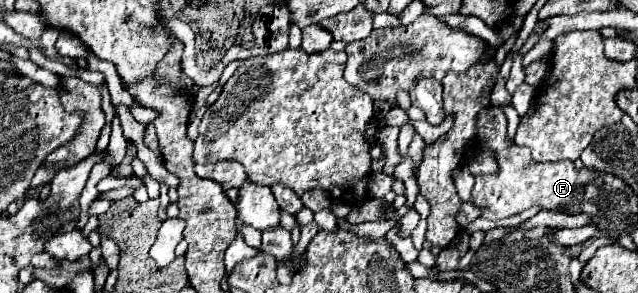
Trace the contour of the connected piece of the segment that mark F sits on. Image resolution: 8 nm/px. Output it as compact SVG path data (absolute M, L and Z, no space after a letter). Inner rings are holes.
M483 107L477 115L477 139L483 151L491 151L499 165L499 171L493 175L479 175L475 177L475 185L471 191L471 203L481 209L481 217L499 221L511 215L517 215L531 207L541 207L555 213L565 213L567 209L573 213L581 211L585 201L585 189L597 179L597 169L583 167L575 169L571 161L547 161L535 163L529 157L527 147L517 147L511 143L507 135L507 117L505 113L495 107Z

